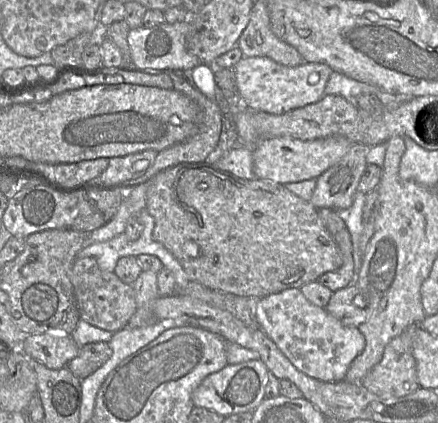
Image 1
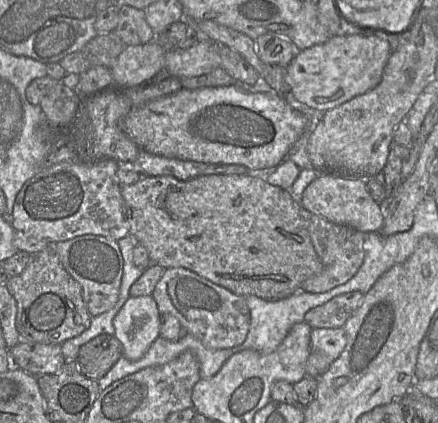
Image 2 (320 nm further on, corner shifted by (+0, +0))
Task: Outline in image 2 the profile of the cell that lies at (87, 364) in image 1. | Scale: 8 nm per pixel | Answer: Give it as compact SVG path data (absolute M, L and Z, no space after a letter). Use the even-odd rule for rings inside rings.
M99 334L80 347L76 361L82 374L98 381L116 364L122 353L123 345L114 335Z

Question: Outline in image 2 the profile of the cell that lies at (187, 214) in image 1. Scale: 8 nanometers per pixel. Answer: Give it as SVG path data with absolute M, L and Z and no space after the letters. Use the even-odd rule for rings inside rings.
M212 174L181 181L169 175L142 175L134 184L122 186L121 196L123 214L128 223L129 234L133 235L138 243L146 248L152 264L158 264L165 269L186 268L239 296L254 295L267 301L281 300L300 291L306 280L318 275L323 269L321 259L312 244L307 223L300 214L299 200L292 195L290 190L271 185L266 179L250 175Z

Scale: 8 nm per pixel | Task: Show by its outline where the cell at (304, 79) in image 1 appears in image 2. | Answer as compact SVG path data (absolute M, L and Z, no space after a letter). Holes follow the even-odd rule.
M379 31L347 33L346 35L332 36L325 43L305 50L296 49L294 58L286 66L289 77L289 98L297 105L326 112L374 89L380 83L384 67L393 52L388 39L388 35Z

